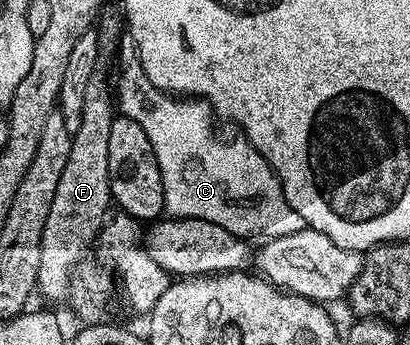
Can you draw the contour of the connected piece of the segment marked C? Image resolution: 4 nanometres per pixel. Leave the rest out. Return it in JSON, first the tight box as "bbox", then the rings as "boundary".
{"bbox":[115,33,306,240],"boundary":[[[128,33],[122,34],[121,46],[115,59],[116,62],[121,62],[117,83],[115,79],[116,106],[124,118],[135,121],[135,125],[139,125],[143,133],[147,133],[147,141],[151,141],[151,149],[155,149],[155,161],[159,161],[159,173],[163,177],[165,211],[170,216],[211,221],[215,225],[223,225],[223,229],[227,229],[232,235],[265,235],[261,237],[266,240],[306,230],[303,217],[299,217],[299,213],[295,213],[295,209],[291,209],[291,205],[285,200],[281,181],[269,167],[269,162],[244,137],[224,143],[213,128],[213,108],[204,99],[174,97],[155,89],[155,85],[147,81],[147,73],[143,73],[143,65],[137,56],[137,46]]]}

